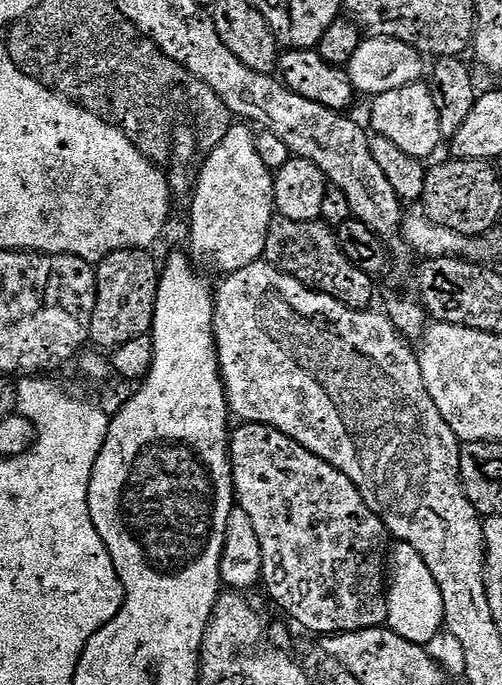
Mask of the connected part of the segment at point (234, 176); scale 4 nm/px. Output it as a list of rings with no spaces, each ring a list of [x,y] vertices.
[[[244,122],[233,123],[226,138],[205,156],[208,157],[200,168],[200,177],[195,177],[191,193],[190,256],[197,265],[205,264],[219,274],[237,272],[261,259],[269,247],[276,212],[274,172],[262,162],[253,129]]]

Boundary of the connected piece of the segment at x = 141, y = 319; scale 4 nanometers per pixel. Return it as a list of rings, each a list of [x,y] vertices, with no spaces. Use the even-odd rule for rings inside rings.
[[[127,248],[111,252],[95,265],[96,305],[88,335],[91,343],[97,344],[97,349],[115,350],[139,336],[151,333],[156,288],[160,285],[158,264],[152,261],[152,254],[142,248]]]

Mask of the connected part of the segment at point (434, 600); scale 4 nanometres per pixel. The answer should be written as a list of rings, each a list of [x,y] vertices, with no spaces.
[[[399,542],[391,545],[390,583],[387,585],[386,595],[388,597],[387,627],[402,638],[406,638],[406,642],[427,646],[438,631],[437,625],[441,623],[444,607],[442,598],[436,591],[434,578],[426,562],[422,562],[422,554],[418,554],[414,546]]]

